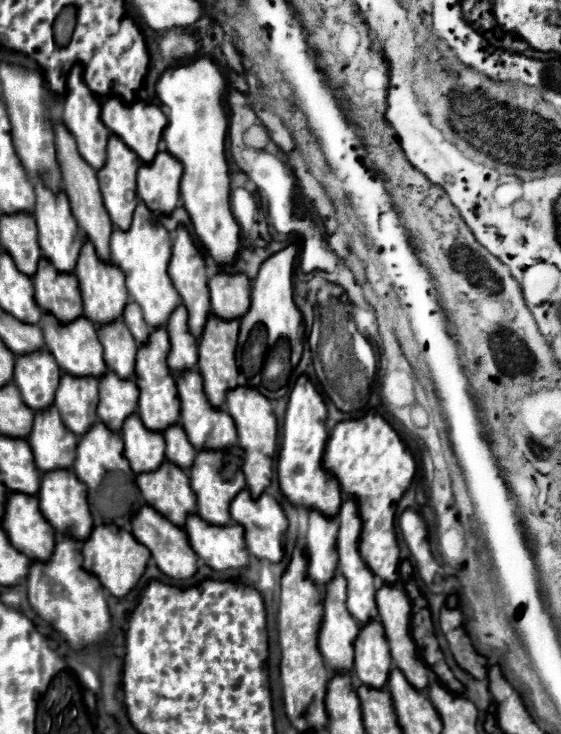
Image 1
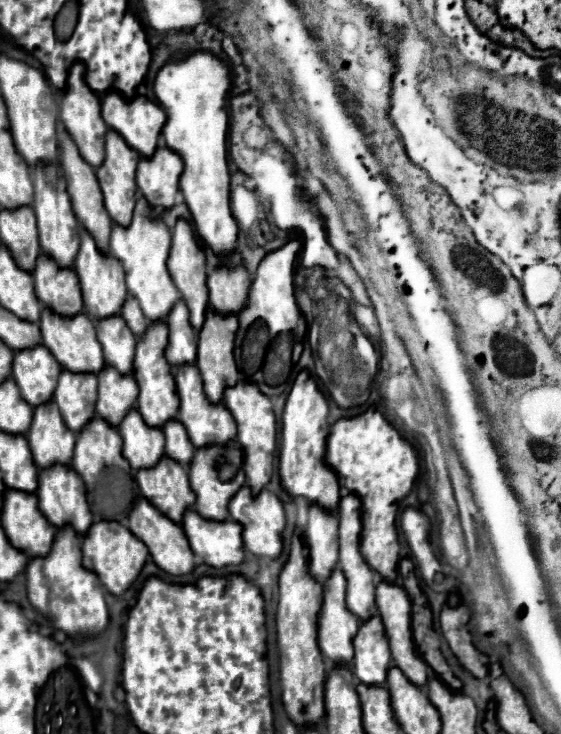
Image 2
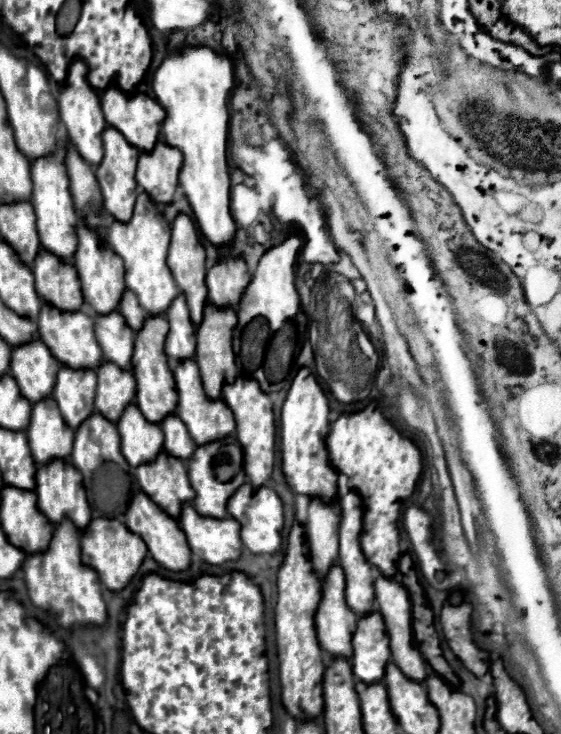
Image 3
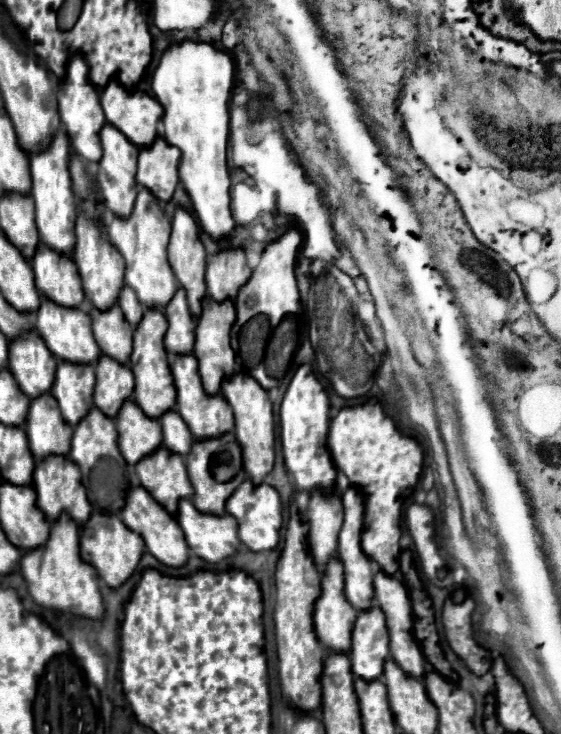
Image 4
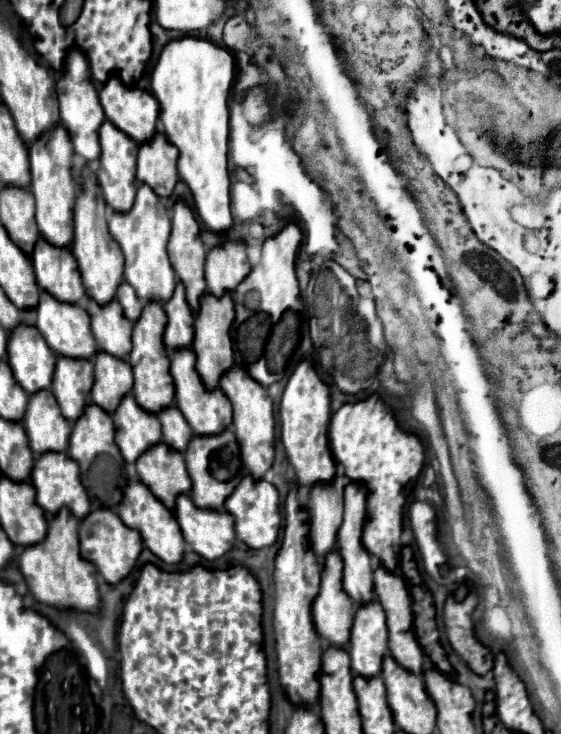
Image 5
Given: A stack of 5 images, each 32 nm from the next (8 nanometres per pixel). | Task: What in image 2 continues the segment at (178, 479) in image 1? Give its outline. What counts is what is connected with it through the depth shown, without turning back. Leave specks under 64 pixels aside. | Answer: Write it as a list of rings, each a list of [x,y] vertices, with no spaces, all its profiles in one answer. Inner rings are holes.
[[[162,456],[152,468],[140,468],[136,482],[142,496],[174,522],[182,522],[184,510],[194,506],[196,494],[190,488],[186,468],[168,456]]]

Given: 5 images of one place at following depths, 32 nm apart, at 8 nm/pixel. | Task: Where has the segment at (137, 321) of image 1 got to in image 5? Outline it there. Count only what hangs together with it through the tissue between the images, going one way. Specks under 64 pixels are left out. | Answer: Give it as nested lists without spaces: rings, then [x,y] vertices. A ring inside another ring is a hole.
[[[126,280],[120,282],[120,286],[118,286],[118,290],[116,290],[116,300],[120,302],[120,306],[122,306],[122,310],[124,310],[124,316],[126,316],[130,322],[136,322],[144,306],[142,306],[142,300],[136,296],[134,288],[132,288]]]

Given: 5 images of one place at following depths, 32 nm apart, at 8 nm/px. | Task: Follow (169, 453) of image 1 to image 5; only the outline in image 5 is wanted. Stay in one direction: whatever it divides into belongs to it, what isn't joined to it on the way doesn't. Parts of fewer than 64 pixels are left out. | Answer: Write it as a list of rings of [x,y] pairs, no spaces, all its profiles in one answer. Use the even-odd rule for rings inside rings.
[[[176,406],[164,408],[158,416],[160,426],[162,426],[162,442],[166,442],[170,448],[184,452],[190,438],[192,438],[192,428],[184,424],[184,416],[180,416],[180,410]]]

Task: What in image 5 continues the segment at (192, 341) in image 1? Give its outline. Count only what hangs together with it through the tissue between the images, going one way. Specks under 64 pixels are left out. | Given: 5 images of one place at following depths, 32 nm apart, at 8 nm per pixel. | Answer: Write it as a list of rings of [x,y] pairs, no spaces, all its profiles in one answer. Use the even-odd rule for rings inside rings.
[[[178,280],[174,294],[168,302],[164,302],[164,310],[168,316],[164,328],[164,344],[172,350],[176,348],[190,348],[194,338],[194,314],[186,302],[184,286]]]

